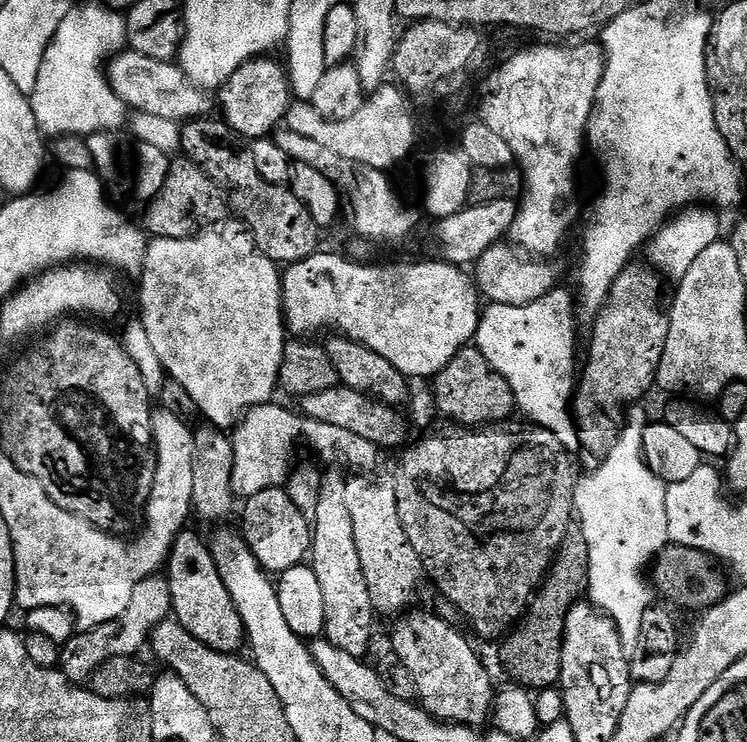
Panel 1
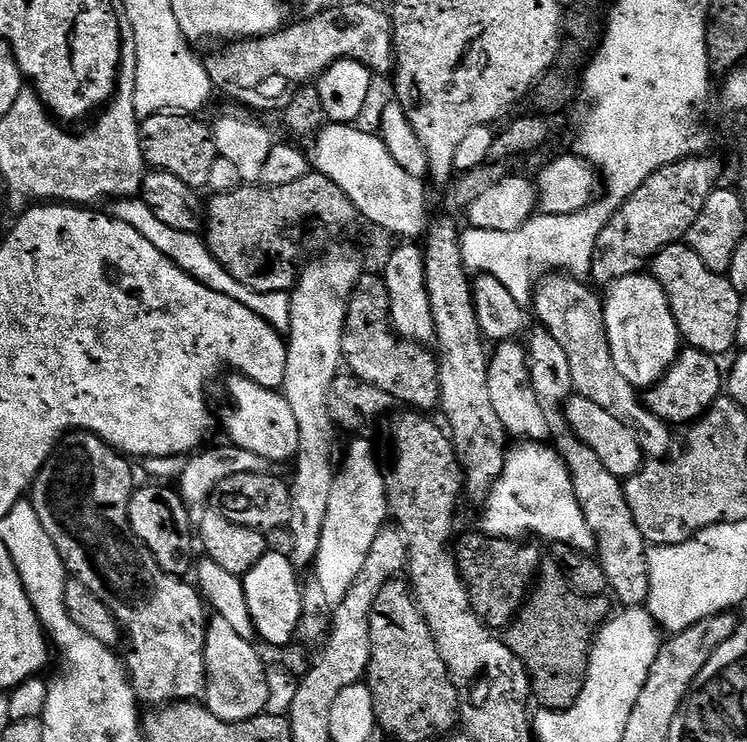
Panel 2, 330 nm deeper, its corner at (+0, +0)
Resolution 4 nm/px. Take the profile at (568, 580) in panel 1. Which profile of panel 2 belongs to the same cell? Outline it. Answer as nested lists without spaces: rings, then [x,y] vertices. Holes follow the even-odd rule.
[[[541,559],[538,569],[538,579],[531,589],[530,595],[520,611],[516,614],[516,619],[503,629],[502,639],[507,648],[515,654],[524,664],[528,672],[528,682],[531,695],[540,703],[541,709],[549,712],[565,712],[582,694],[582,686],[586,682],[588,673],[588,657],[592,654],[594,641],[602,627],[609,619],[607,595],[603,596],[583,596],[573,590],[568,585],[568,579],[564,577],[564,572],[560,569],[555,559]]]

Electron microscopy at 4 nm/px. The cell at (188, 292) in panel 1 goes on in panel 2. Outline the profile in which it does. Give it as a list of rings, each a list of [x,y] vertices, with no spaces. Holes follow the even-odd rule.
[[[232,374],[229,377],[228,396],[232,399],[232,409],[224,416],[227,439],[239,448],[250,450],[252,454],[258,454],[269,462],[291,461],[300,445],[300,435],[294,410],[290,410],[286,398],[277,389],[258,386],[258,382],[246,376]]]

